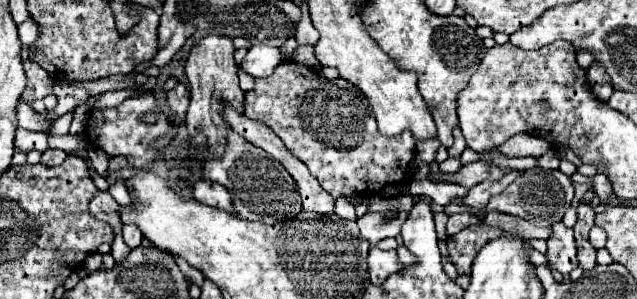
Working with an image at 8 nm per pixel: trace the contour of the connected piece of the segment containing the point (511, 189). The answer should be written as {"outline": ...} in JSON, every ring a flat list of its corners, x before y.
{"outline":[[534,167,530,171,524,171,514,183,510,183,504,189,504,193,500,193,498,197,490,197,490,203,486,209,494,209,500,213,522,217,536,226,549,227,555,222,562,221,572,199,574,199,574,187,572,187,570,177,566,177,558,169,544,171,540,167]]}

